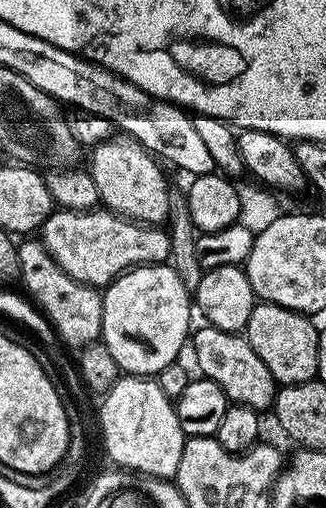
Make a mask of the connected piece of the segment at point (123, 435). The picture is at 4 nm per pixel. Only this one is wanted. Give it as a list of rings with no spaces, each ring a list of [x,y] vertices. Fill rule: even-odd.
[[[133,375],[119,376],[118,382],[101,398],[102,410],[98,413],[98,421],[102,424],[102,445],[111,457],[115,466],[138,475],[177,478],[180,467],[180,455],[184,451],[186,432],[180,427],[180,419],[174,410],[175,402],[164,391],[160,391],[157,380]]]

